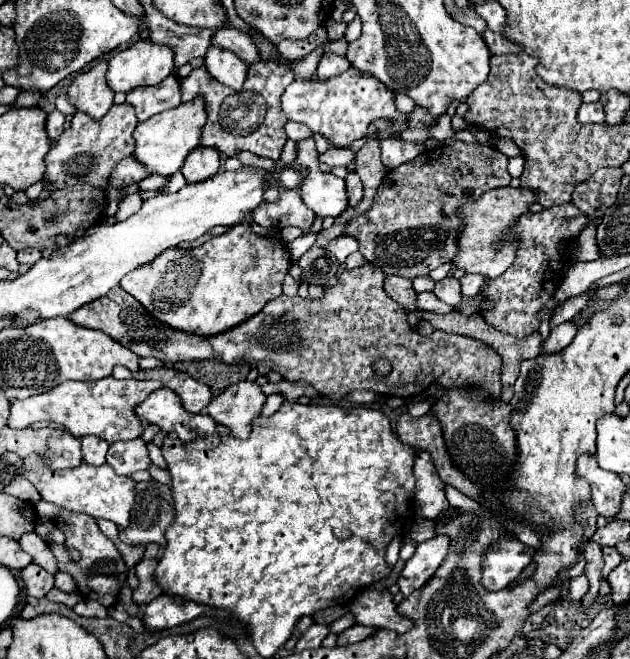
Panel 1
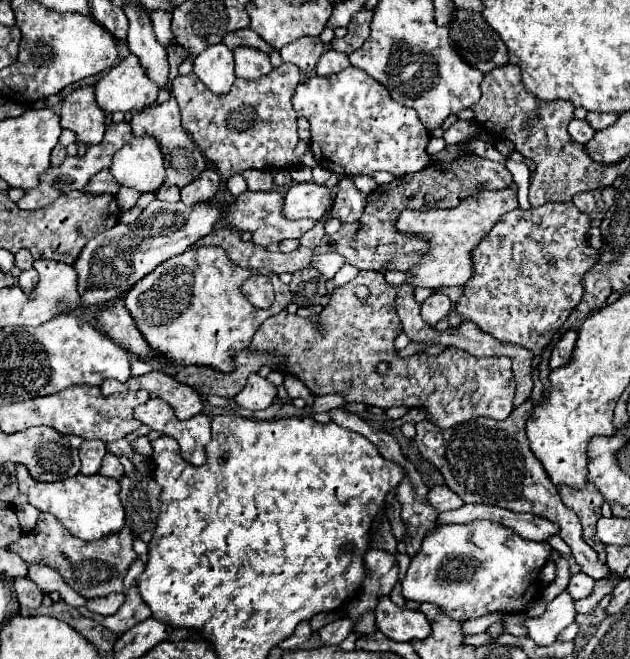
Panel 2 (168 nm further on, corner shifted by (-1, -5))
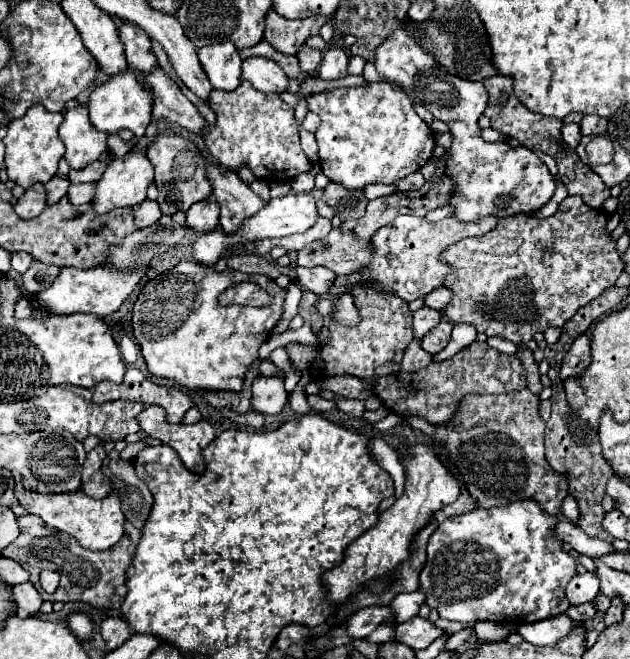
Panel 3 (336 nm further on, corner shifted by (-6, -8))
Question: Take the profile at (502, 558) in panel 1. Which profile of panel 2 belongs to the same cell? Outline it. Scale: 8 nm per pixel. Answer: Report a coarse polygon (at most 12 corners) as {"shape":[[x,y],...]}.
{"shape":[[498,521],[430,531],[402,581],[456,621],[524,613],[552,547]]}

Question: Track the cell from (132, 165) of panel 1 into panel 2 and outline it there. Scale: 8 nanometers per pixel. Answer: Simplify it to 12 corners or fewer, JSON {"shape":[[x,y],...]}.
{"shape":[[100,171],[82,189],[84,193],[118,193],[112,173]]}

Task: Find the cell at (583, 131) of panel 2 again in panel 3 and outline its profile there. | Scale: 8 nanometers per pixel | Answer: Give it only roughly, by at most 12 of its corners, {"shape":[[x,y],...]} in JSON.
{"shape":[[579,124],[563,126],[563,140],[569,148],[581,142]]}

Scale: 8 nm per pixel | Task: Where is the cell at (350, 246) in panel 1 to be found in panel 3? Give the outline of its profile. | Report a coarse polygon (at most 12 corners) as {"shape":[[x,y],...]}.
{"shape":[[325,266],[297,268],[297,280],[311,292],[325,294],[335,274]]}

